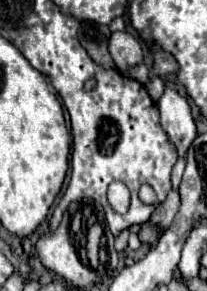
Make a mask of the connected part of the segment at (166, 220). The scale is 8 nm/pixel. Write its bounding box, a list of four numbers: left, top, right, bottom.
[152,189,180,227]

